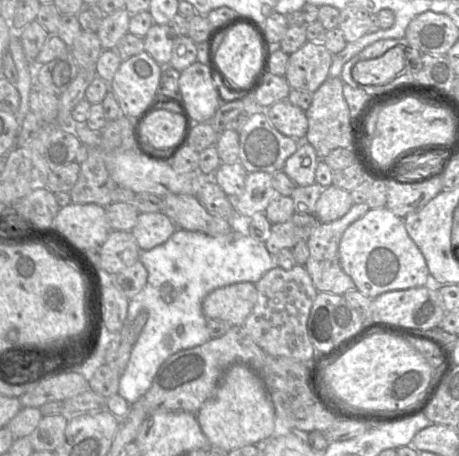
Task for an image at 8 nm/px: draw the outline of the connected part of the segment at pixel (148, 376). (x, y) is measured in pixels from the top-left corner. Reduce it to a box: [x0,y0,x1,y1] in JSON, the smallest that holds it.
[118,228,275,405]

